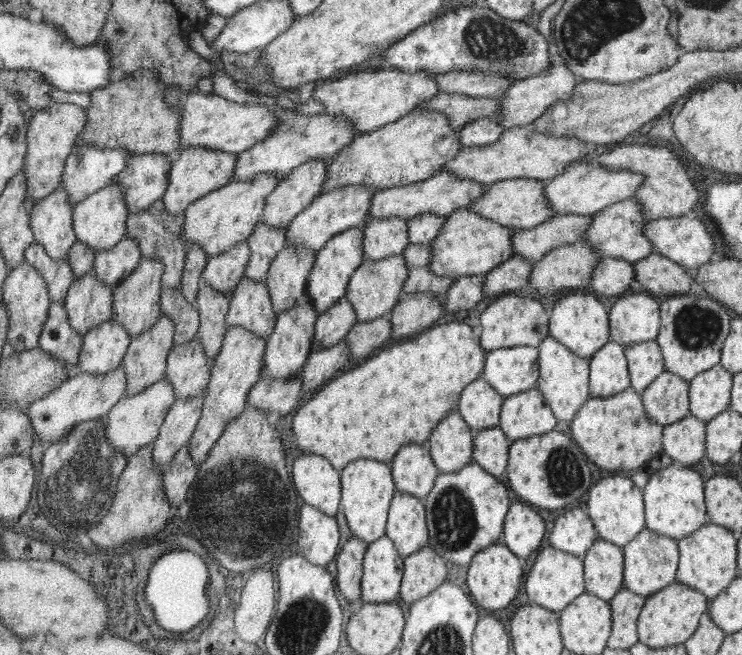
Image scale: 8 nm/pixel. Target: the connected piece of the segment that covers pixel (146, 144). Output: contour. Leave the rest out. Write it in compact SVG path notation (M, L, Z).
M139 70L120 81L106 85L104 88L90 92L91 105L87 111L86 128L78 137L76 145L81 147L92 145L97 147L121 148L129 150L130 155L160 153L163 155L183 148L180 138L182 110L175 109L165 101L166 84L160 80L157 70Z

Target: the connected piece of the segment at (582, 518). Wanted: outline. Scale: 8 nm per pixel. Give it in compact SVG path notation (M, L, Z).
M578 506L556 518L556 524L549 529L547 545L582 557L596 540L596 531L590 516Z

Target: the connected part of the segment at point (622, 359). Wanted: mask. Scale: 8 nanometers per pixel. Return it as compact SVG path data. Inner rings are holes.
M608 342L589 362L593 397L611 397L630 386L630 367L624 347L619 343Z

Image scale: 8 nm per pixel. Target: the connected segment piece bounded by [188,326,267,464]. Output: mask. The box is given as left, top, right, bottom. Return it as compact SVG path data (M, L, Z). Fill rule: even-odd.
M231 326L228 329L223 349L219 350L219 357L213 360L211 382L203 397L203 415L188 444L192 458L198 464L202 464L215 448L216 441L225 432L227 425L247 408L248 394L262 378L266 349L267 338L257 336L243 326Z

